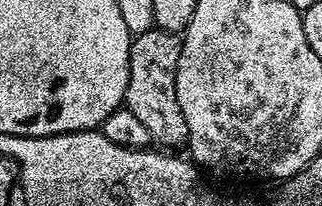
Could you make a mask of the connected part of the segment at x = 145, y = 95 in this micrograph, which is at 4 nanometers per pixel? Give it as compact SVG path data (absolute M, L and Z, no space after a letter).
M152 27L149 31L138 34L132 40L129 51L129 87L127 88L125 108L131 111L133 115L137 115L142 126L149 131L151 140L156 146L166 147L171 151L178 150L175 149L178 145L180 147L186 146L189 135L185 115L181 115L181 103L177 103L177 63L181 59L182 46L180 34Z

